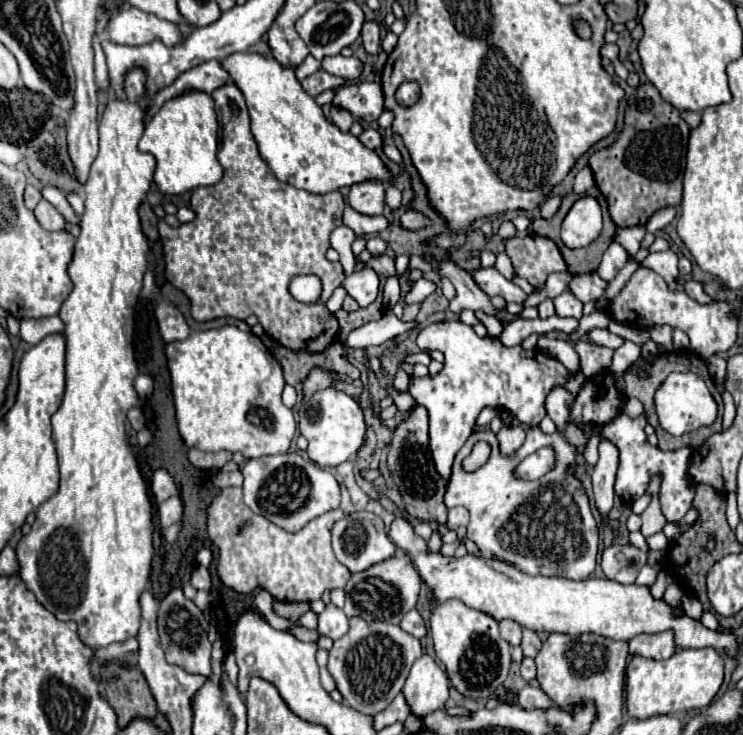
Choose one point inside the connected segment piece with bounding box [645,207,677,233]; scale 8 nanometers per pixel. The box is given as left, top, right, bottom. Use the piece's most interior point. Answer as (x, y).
(661, 219)

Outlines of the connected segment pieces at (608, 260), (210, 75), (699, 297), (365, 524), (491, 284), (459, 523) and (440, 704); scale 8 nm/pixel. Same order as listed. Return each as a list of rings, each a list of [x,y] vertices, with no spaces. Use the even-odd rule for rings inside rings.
[[[613,241],[613,243],[609,245],[609,249],[603,253],[603,261],[601,261],[597,273],[599,273],[603,279],[611,281],[611,279],[623,269],[623,265],[625,265],[627,261],[629,261],[627,251],[625,251],[617,241]]]
[[[213,59],[213,61],[207,61],[207,63],[201,63],[201,65],[185,71],[185,73],[181,73],[169,87],[155,93],[153,99],[149,101],[147,113],[153,115],[153,111],[157,111],[157,107],[161,107],[161,103],[165,103],[165,99],[169,99],[169,95],[179,95],[181,91],[189,91],[189,89],[213,93],[215,89],[223,87],[225,83],[233,83],[233,79],[223,69],[221,61]]]
[[[689,281],[689,283],[685,283],[683,285],[683,289],[685,289],[685,293],[692,297],[697,303],[701,303],[701,305],[705,305],[705,303],[713,303],[713,299],[705,293],[705,289],[703,289],[703,285],[701,283],[697,283],[697,281]]]
[[[357,511],[349,517],[349,521],[353,525],[333,525],[331,537],[333,537],[333,551],[339,563],[343,563],[351,573],[357,571],[365,571],[367,567],[371,567],[373,563],[385,561],[389,557],[395,555],[397,547],[395,543],[389,539],[385,523],[379,515],[371,513],[371,511]]]
[[[477,267],[477,269],[471,271],[471,275],[473,275],[475,283],[481,287],[481,291],[485,291],[489,297],[501,295],[501,297],[505,297],[507,303],[523,303],[527,299],[527,293],[523,293],[517,285],[507,281],[493,267]]]
[[[453,507],[453,509],[449,509],[449,517],[447,517],[447,523],[445,523],[447,529],[457,531],[459,527],[463,527],[467,523],[469,523],[469,513],[465,511],[465,507]]]
[[[425,653],[413,665],[411,675],[403,687],[403,695],[411,715],[423,719],[425,715],[445,707],[449,697],[449,679],[445,671],[435,663],[435,659]]]

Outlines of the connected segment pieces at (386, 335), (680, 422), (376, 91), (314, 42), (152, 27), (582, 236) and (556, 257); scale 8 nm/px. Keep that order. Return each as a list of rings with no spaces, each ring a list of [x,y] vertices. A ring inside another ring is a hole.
[[[387,311],[383,315],[383,319],[379,321],[369,321],[359,329],[353,329],[347,337],[345,337],[345,345],[353,347],[353,349],[365,349],[371,345],[383,345],[385,341],[394,339],[407,333],[413,327],[417,327],[415,321],[403,322],[395,317],[392,311]]]
[[[693,371],[671,373],[665,379],[665,383],[657,389],[655,405],[657,405],[657,417],[659,417],[661,427],[675,437],[681,437],[699,427],[711,425],[717,419],[717,403],[713,399],[713,395],[709,393],[705,381]]]
[[[367,81],[343,85],[335,91],[331,105],[347,109],[355,119],[367,119],[367,123],[375,123],[383,111],[381,85]]]
[[[343,1],[343,3],[315,3],[301,19],[297,19],[297,33],[299,37],[305,41],[305,45],[309,47],[309,53],[315,59],[323,59],[329,55],[337,55],[343,47],[349,47],[351,43],[355,43],[355,39],[361,33],[361,25],[363,25],[363,11],[355,1]]]
[[[127,9],[109,19],[107,25],[109,39],[117,45],[145,45],[155,39],[163,41],[165,45],[181,45],[183,33],[177,23],[157,19],[141,9]]]
[[[583,195],[573,203],[561,225],[567,247],[585,247],[601,233],[601,205],[595,197]]]
[[[517,235],[505,241],[507,255],[519,277],[525,277],[533,287],[547,281],[551,273],[567,271],[567,263],[559,247],[539,235]]]

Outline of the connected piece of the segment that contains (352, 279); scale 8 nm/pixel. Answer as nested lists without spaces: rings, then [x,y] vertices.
[[[363,267],[363,269],[355,271],[353,275],[345,277],[343,287],[347,289],[347,293],[361,307],[367,307],[367,305],[371,305],[377,299],[377,293],[379,293],[379,275],[371,267]]]

